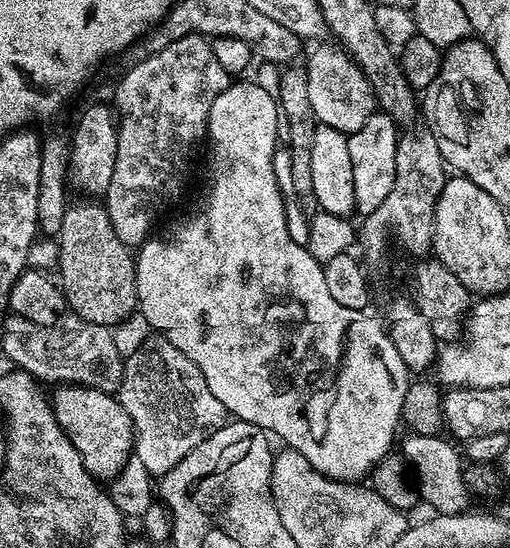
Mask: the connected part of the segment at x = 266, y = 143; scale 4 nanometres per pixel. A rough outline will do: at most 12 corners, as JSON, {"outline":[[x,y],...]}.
{"outline":[[276,96],[211,108],[211,190],[138,312],[321,475],[392,452],[409,372],[289,237]]}

